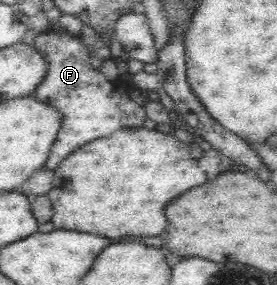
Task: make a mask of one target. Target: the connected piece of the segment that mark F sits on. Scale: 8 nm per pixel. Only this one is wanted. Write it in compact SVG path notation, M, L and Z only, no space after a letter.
M44 31L34 39L32 47L35 47L44 56L44 60L48 61L48 72L30 96L55 107L63 115L62 125L56 133L56 139L46 160L46 169L50 171L56 169L56 165L62 163L72 151L76 151L78 147L82 147L92 139L112 135L118 127L134 127L134 123L136 127L142 127L146 119L144 107L140 107L138 101L126 95L128 89L126 83L118 79L116 87L116 83L114 81L110 83L100 69L92 68L88 49L78 37L68 33L56 34Z

